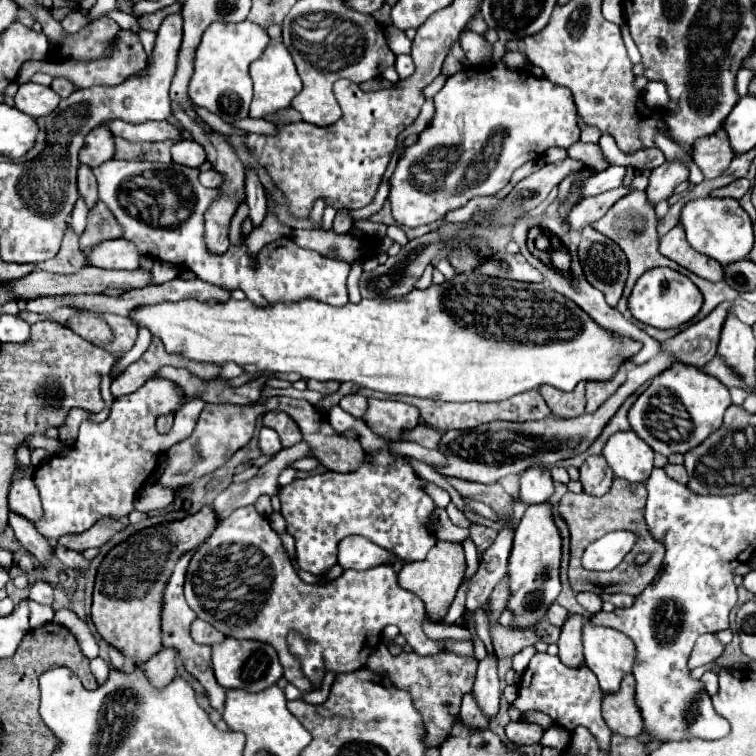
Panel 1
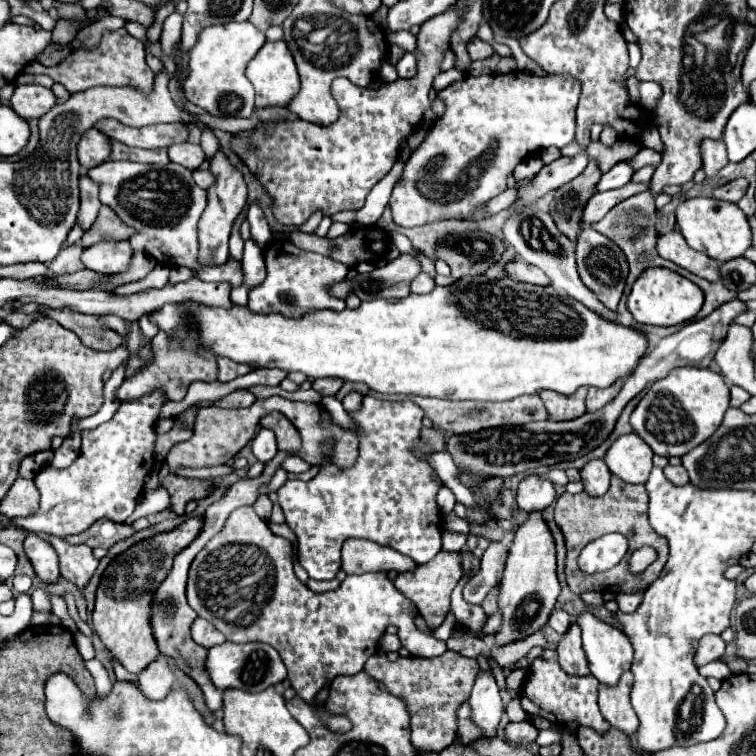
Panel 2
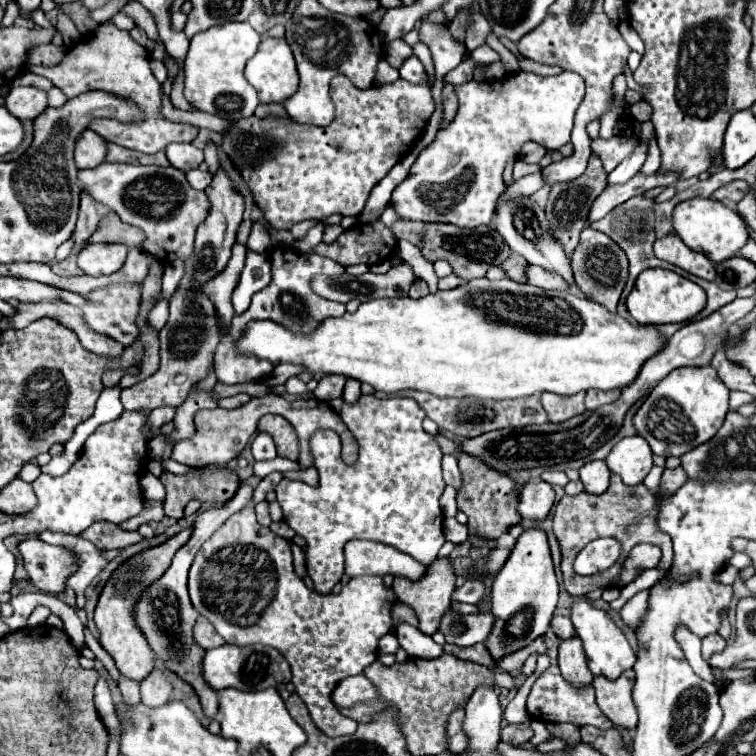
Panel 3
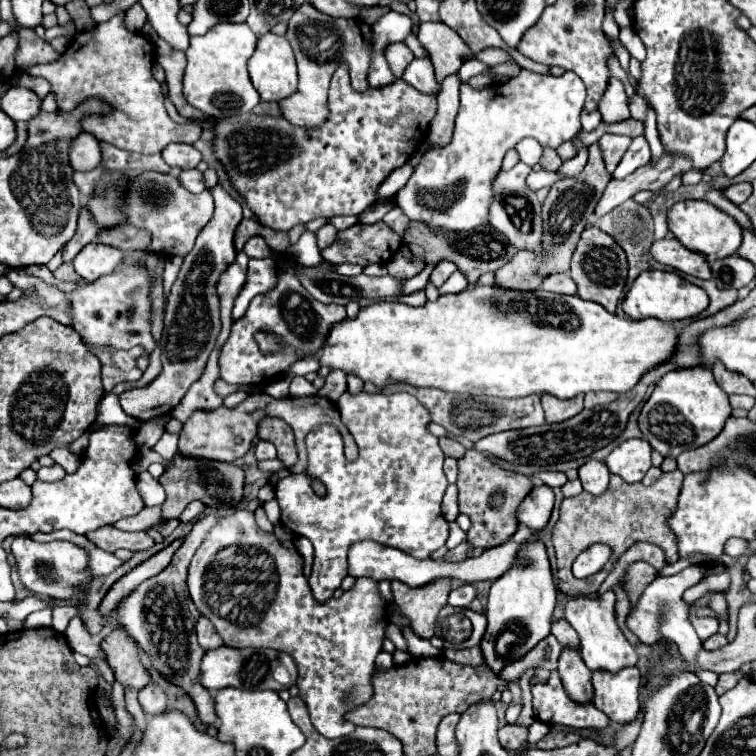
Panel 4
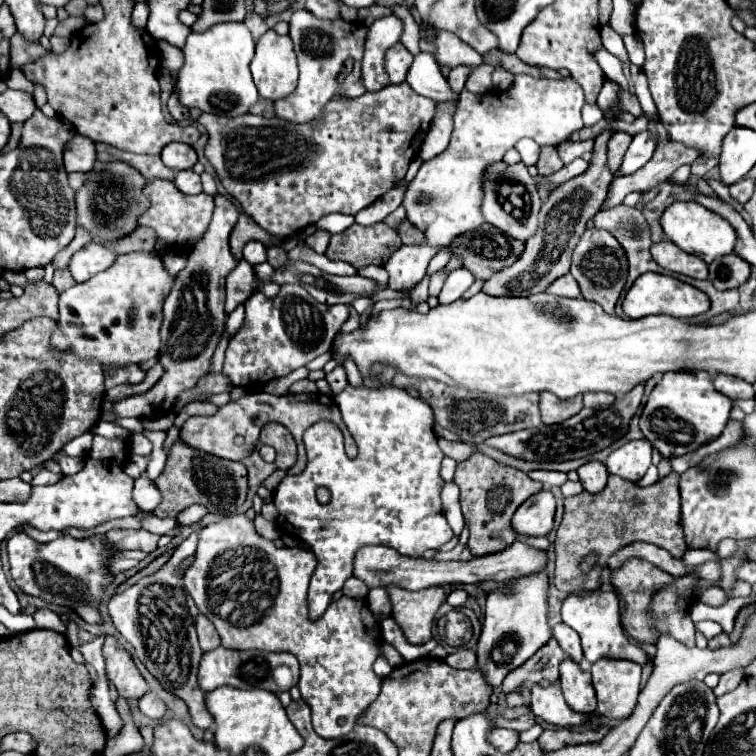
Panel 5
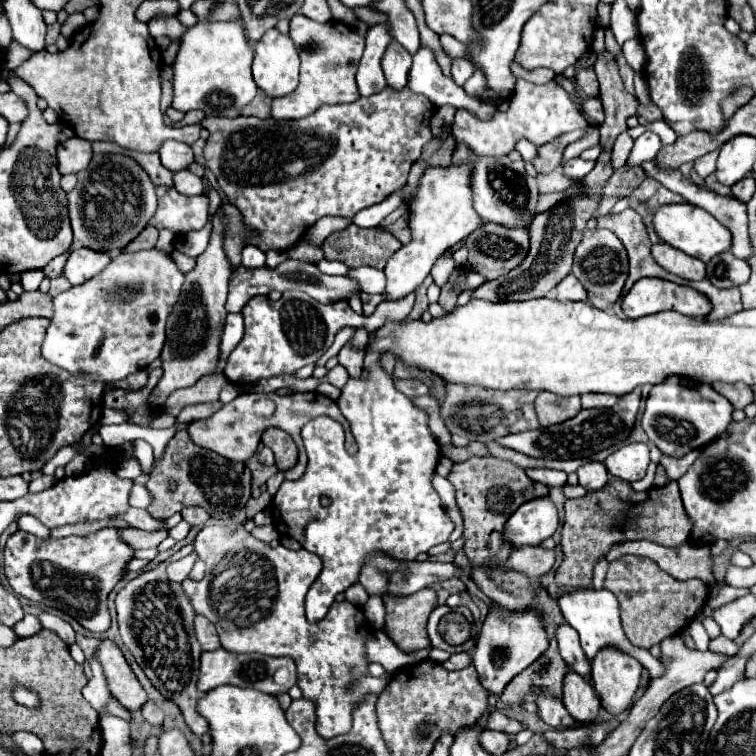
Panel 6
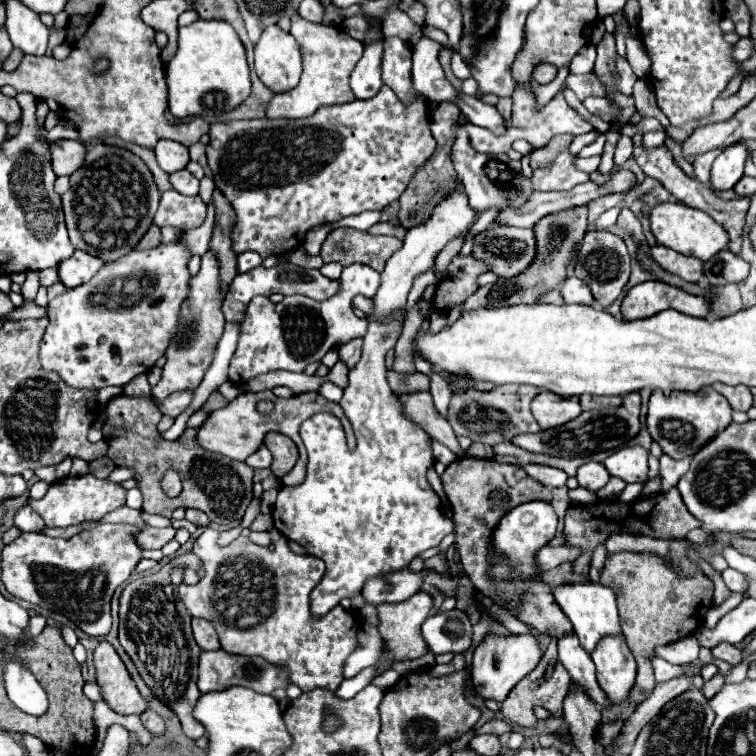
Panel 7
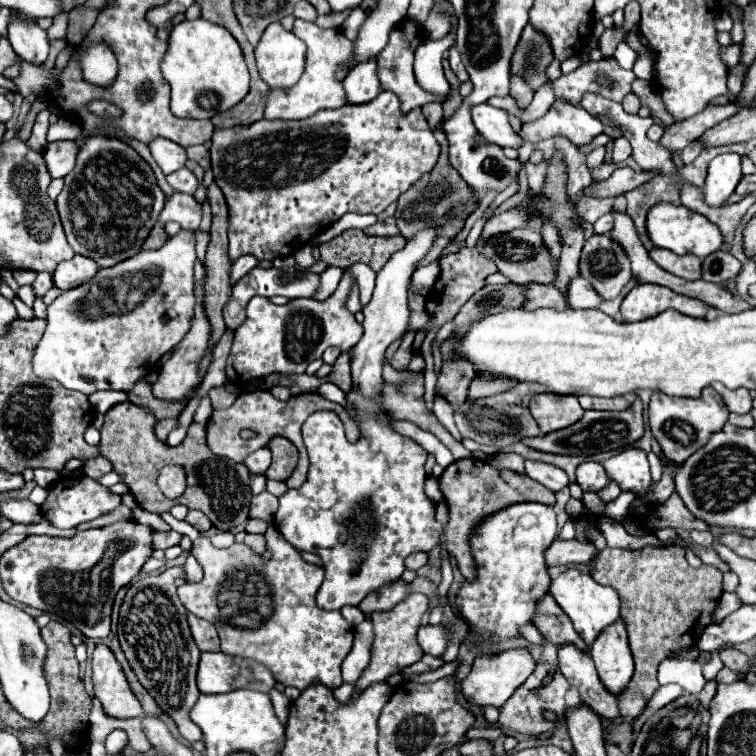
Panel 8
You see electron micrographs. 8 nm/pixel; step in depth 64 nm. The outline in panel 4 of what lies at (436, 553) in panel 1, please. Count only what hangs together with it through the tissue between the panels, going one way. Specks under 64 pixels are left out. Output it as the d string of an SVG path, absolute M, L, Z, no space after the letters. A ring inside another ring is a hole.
M440 578L440 582L430 582L428 586L420 588L404 586L404 582L392 580L392 594L394 604L402 610L406 618L410 618L410 628L422 638L432 638L436 618L440 610L448 604L448 578Z

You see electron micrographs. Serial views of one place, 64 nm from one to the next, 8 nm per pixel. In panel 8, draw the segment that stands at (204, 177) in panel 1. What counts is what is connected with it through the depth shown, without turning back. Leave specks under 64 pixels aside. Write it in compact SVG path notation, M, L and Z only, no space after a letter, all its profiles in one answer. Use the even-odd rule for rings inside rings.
M182 168L182 170L176 170L172 174L166 176L168 184L176 190L176 192L186 192L186 194L194 194L198 190L198 180L196 176L188 170L188 168Z

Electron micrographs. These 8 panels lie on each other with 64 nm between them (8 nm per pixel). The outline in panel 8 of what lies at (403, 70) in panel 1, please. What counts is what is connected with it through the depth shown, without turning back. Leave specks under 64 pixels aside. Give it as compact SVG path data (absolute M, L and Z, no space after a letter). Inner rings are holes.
M448 34L442 40L430 40L426 38L418 50L416 50L416 60L414 60L414 74L416 82L426 90L436 96L448 96L450 86L448 80L444 78L442 72L442 54L454 44L452 34ZM476 104L472 106L472 120L474 120L476 130L484 138L488 138L492 144L498 144L502 148L510 146L510 148L520 150L522 140L514 134L504 110L494 108L490 104Z

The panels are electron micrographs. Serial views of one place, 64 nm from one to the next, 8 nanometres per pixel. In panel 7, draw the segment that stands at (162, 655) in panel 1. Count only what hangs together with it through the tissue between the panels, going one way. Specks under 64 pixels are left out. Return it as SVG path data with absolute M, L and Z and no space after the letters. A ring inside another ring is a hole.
M146 710L144 714L140 714L140 720L142 720L144 728L150 730L152 734L164 734L164 720L154 710Z

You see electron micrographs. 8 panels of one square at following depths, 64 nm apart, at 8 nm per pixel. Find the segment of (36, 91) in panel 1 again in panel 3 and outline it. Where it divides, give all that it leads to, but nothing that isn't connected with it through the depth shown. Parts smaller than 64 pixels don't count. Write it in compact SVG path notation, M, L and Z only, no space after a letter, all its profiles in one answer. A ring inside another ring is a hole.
M34 86L12 88L6 96L6 108L20 120L34 120L48 108L48 92Z

